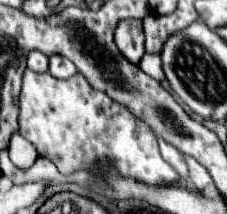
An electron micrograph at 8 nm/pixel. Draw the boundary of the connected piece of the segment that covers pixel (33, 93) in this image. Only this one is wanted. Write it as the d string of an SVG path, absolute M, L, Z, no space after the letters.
M25 69L19 95L19 133L35 145L39 157L51 159L63 175L93 169L97 159L107 159L119 175L145 185L179 179L177 171L163 161L155 133L105 93L91 89L81 73L69 79L55 79L49 73Z

